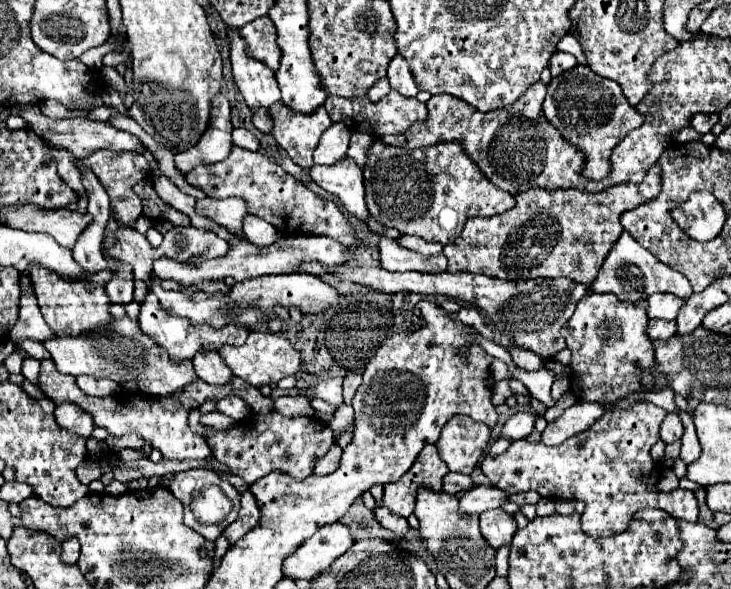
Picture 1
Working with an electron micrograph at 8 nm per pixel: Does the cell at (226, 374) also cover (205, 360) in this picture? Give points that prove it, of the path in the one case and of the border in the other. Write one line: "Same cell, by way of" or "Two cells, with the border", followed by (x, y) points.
Same cell, by way of (217, 364)

